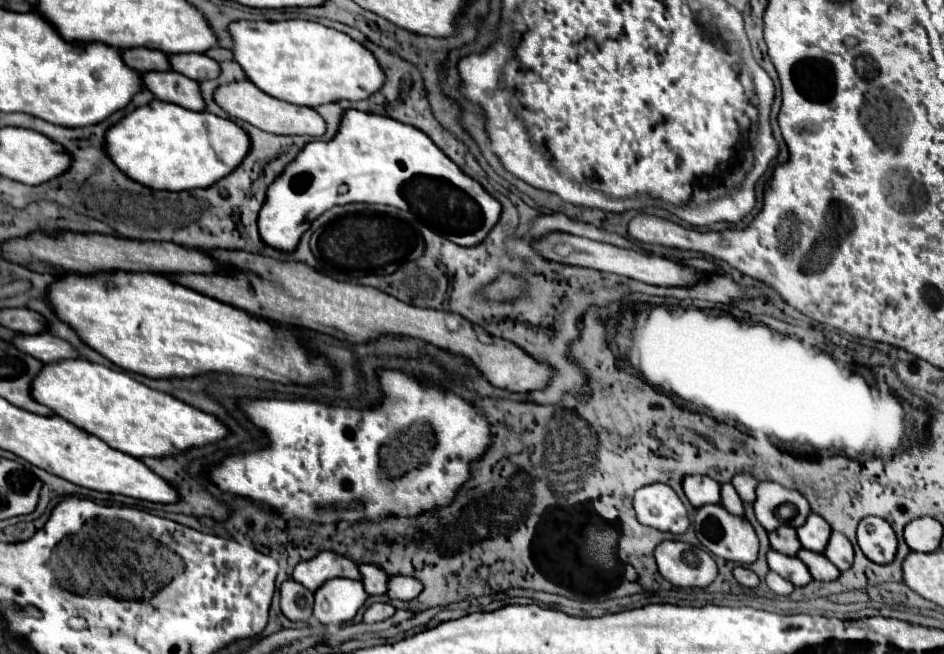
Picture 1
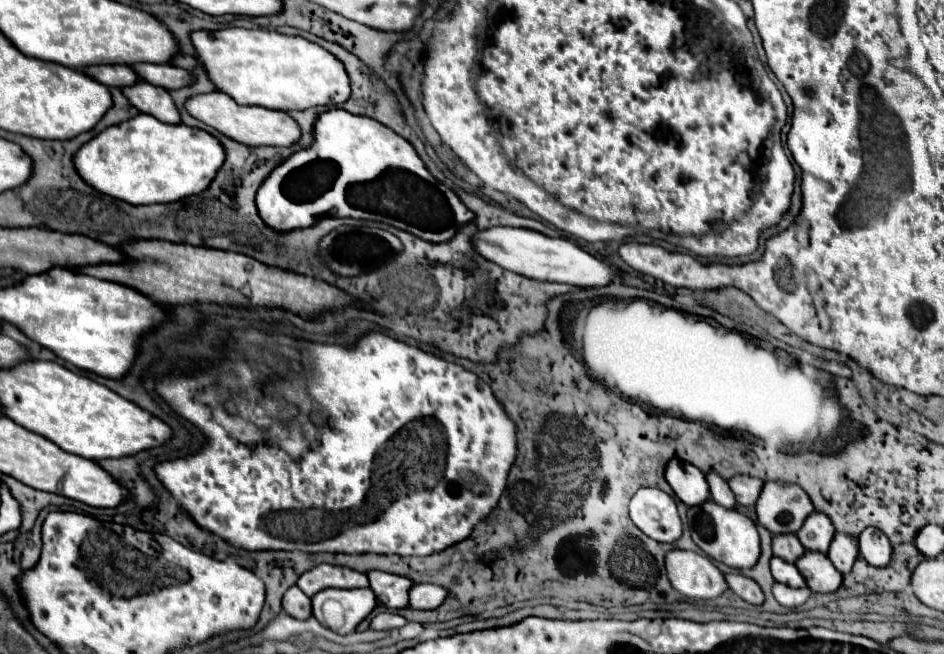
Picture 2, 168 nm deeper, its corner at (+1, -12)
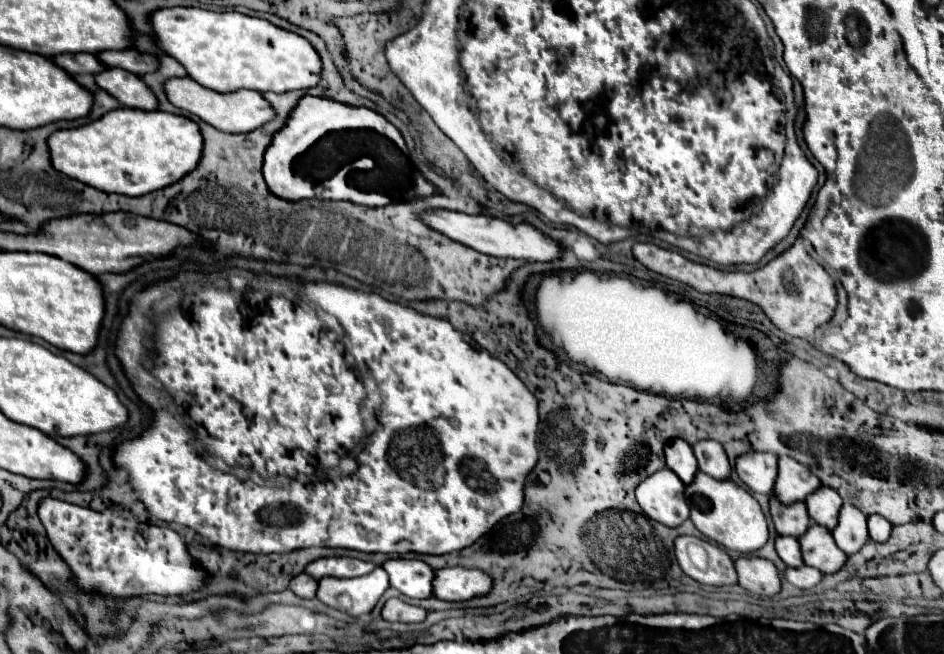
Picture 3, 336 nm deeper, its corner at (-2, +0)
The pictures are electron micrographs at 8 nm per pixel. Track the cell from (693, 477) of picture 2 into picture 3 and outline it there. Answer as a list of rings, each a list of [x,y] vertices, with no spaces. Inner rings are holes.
[[[676,438],[664,446],[664,454],[666,454],[666,466],[672,472],[676,472],[684,484],[690,484],[694,480],[694,474],[698,472],[698,462],[692,452],[692,446],[682,438]]]

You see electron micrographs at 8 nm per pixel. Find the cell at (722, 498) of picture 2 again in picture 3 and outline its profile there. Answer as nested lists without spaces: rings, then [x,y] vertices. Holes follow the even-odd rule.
[[[698,440],[692,444],[694,456],[698,460],[698,468],[718,480],[730,478],[730,462],[724,452],[724,446],[716,440]]]

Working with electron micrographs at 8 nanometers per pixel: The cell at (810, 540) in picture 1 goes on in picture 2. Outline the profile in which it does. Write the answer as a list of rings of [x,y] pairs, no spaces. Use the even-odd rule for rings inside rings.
[[[813,512],[805,520],[803,528],[797,532],[797,538],[801,540],[805,550],[821,552],[821,554],[827,554],[833,536],[835,536],[835,528],[833,528],[831,520],[819,512]]]

